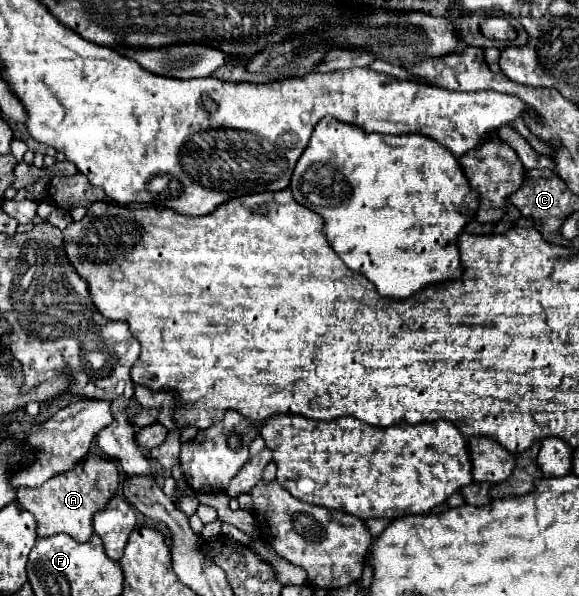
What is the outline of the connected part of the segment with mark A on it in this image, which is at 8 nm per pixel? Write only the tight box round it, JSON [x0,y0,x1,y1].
[16,454,120,542]

